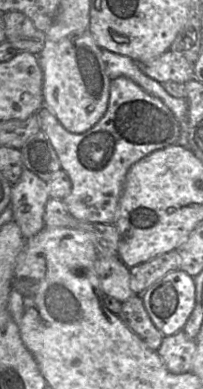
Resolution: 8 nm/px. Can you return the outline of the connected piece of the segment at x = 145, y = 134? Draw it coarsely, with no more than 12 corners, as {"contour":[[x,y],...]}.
{"contour":[[128,77],[104,116],[67,131],[37,112],[77,221],[115,224],[126,175],[181,125]]}

